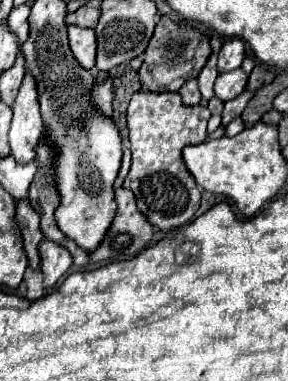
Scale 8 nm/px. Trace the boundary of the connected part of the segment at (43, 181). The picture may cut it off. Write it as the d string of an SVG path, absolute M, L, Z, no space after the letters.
M45 135L41 137L41 143L37 147L37 163L39 163L39 171L29 187L29 201L31 205L37 209L39 217L41 217L41 231L47 239L61 243L65 239L65 235L59 231L53 211L59 203L59 197L55 193L55 189L51 187L51 149L45 143Z

